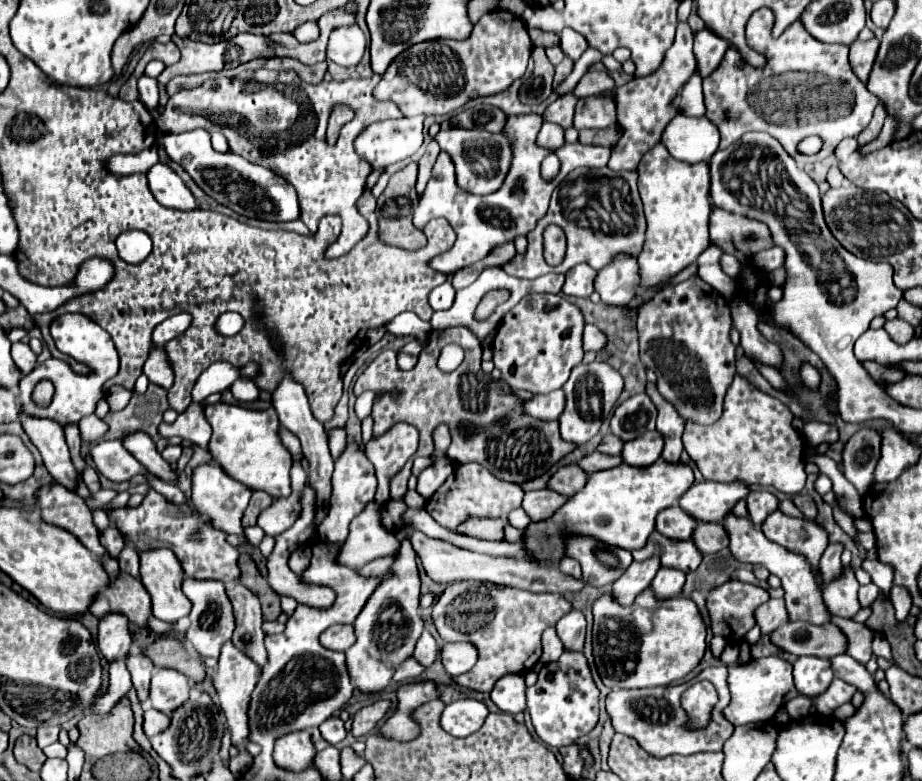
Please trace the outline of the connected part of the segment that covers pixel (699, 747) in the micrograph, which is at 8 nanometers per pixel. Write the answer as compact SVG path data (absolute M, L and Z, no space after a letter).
M722 664L722 666L706 668L694 678L694 682L698 682L698 680L712 682L718 692L718 704L712 708L712 720L710 720L708 728L686 728L688 716L680 704L680 698L682 698L682 692L690 686L690 682L680 684L680 686L664 686L664 688L618 690L606 698L606 710L612 718L614 730L636 738L636 742L652 756L664 758L670 754L690 756L690 754L698 754L698 752L720 752L722 744L730 738L730 734L734 730L734 726L730 722L726 722L726 718L722 716L722 708L730 702L730 692L726 688L726 676L728 676L728 672L726 672L726 666Z

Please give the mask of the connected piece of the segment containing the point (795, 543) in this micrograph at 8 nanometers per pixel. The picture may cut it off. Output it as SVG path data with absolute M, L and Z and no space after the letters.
M774 512L762 524L762 532L768 540L784 546L794 554L802 554L810 564L818 586L824 588L822 574L818 570L818 560L828 546L828 532L816 522L808 518L794 518L782 512Z

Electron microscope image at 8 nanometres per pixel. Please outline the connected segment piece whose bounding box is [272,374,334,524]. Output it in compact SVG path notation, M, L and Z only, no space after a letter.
M286 374L286 376L280 380L280 384L276 386L276 390L272 392L272 406L274 406L276 412L278 412L280 424L282 424L284 428L288 428L294 436L298 436L300 442L302 442L304 456L306 456L306 460L310 462L308 484L318 492L316 524L320 524L322 518L326 516L326 504L328 504L328 500L330 500L330 480L332 480L332 470L334 470L334 460L332 460L330 450L328 450L328 436L326 436L326 430L324 430L324 426L322 426L318 420L314 420L302 384L298 384L290 374Z

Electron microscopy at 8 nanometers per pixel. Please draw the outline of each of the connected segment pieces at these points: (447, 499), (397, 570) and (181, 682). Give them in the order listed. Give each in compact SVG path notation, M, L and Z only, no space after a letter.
M470 462L456 468L456 472L438 488L438 492L426 502L428 514L444 528L456 530L466 516L508 516L514 508L520 508L524 490L520 484L504 482L492 476L484 466Z
M398 556L388 572L394 572L394 576L382 580L380 588L376 588L374 596L370 596L366 608L356 618L354 628L358 640L346 652L350 678L354 680L356 688L364 694L382 692L390 684L394 670L400 662L412 656L416 640L424 630L424 622L418 616L420 576L416 568L416 558Z
M160 668L154 672L150 684L150 704L156 710L170 714L174 708L178 708L178 704L186 702L188 694L188 678L180 672L174 672L170 668Z

